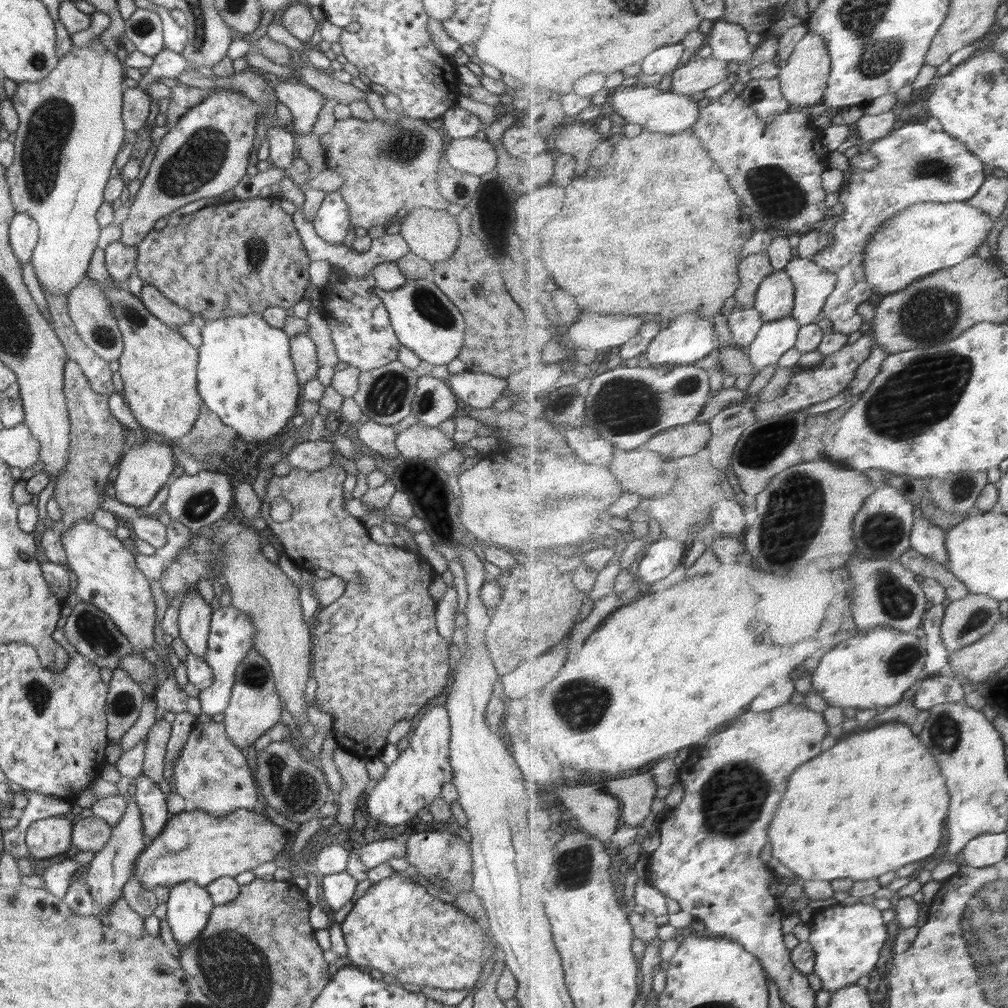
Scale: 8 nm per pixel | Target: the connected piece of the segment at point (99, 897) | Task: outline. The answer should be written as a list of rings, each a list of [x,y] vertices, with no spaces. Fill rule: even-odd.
[[[127,796],[126,813],[120,817],[120,821],[116,826],[112,827],[110,839],[105,848],[102,848],[89,863],[89,867],[82,873],[82,882],[90,890],[92,899],[97,905],[97,918],[106,923],[106,918],[109,916],[109,911],[112,906],[123,898],[122,890],[133,876],[135,869],[135,860],[146,848],[144,825],[142,825],[142,817],[140,817],[140,807],[134,801],[132,796]]]

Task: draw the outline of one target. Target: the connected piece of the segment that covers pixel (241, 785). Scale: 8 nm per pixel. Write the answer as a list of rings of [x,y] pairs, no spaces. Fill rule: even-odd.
[[[197,721],[194,724],[178,760],[174,762],[172,777],[175,779],[176,792],[190,800],[198,811],[210,816],[226,816],[240,808],[252,811],[258,808],[256,787],[245,752],[228,738],[223,722]]]

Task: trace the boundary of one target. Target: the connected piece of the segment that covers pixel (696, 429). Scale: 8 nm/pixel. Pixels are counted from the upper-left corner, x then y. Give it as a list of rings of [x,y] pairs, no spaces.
[[[692,422],[661,433],[646,444],[646,448],[659,452],[665,459],[694,456],[708,447],[714,437],[708,422]]]

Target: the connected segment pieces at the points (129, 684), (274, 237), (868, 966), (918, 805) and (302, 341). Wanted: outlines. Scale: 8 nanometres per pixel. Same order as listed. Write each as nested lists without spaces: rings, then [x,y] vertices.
[[[116,667],[108,686],[105,713],[107,714],[107,737],[111,744],[119,744],[122,736],[136,722],[144,692],[130,675]]]
[[[271,195],[266,198],[258,196],[245,200],[233,199],[208,207],[203,206],[200,210],[192,212],[192,214],[184,214],[181,217],[179,225],[176,227],[170,227],[168,225],[162,228],[162,230],[152,229],[140,241],[140,244],[137,244],[136,250],[138,251],[138,258],[136,258],[134,273],[140,276],[145,284],[155,286],[168,299],[174,301],[180,307],[188,309],[199,323],[206,320],[214,321],[216,319],[223,319],[224,317],[246,315],[246,313],[250,312],[261,314],[269,306],[280,306],[280,308],[288,309],[293,307],[297,302],[300,302],[300,300],[303,300],[303,296],[311,282],[308,274],[308,267],[311,260],[308,258],[302,240],[300,240],[298,230],[296,230],[290,214],[284,212],[284,209],[281,207],[281,198]]]
[[[854,904],[853,906],[836,906],[829,908],[822,915],[814,917],[810,921],[812,936],[809,942],[816,952],[814,972],[822,978],[824,989],[836,993],[856,985],[864,976],[872,977],[876,967],[882,959],[884,946],[889,936],[889,924],[884,920],[884,912],[876,908],[874,904]]]
[[[886,724],[856,734],[816,760],[800,766],[790,780],[790,788],[776,810],[776,820],[770,828],[773,857],[796,870],[802,876],[798,879],[805,882],[876,879],[914,862],[927,860],[940,848],[942,830],[950,816],[950,800],[938,760],[924,746],[920,736],[916,736],[908,724]]]
[[[306,333],[292,336],[289,338],[289,343],[298,383],[303,386],[309,380],[317,378],[319,362],[317,360],[316,345]]]

